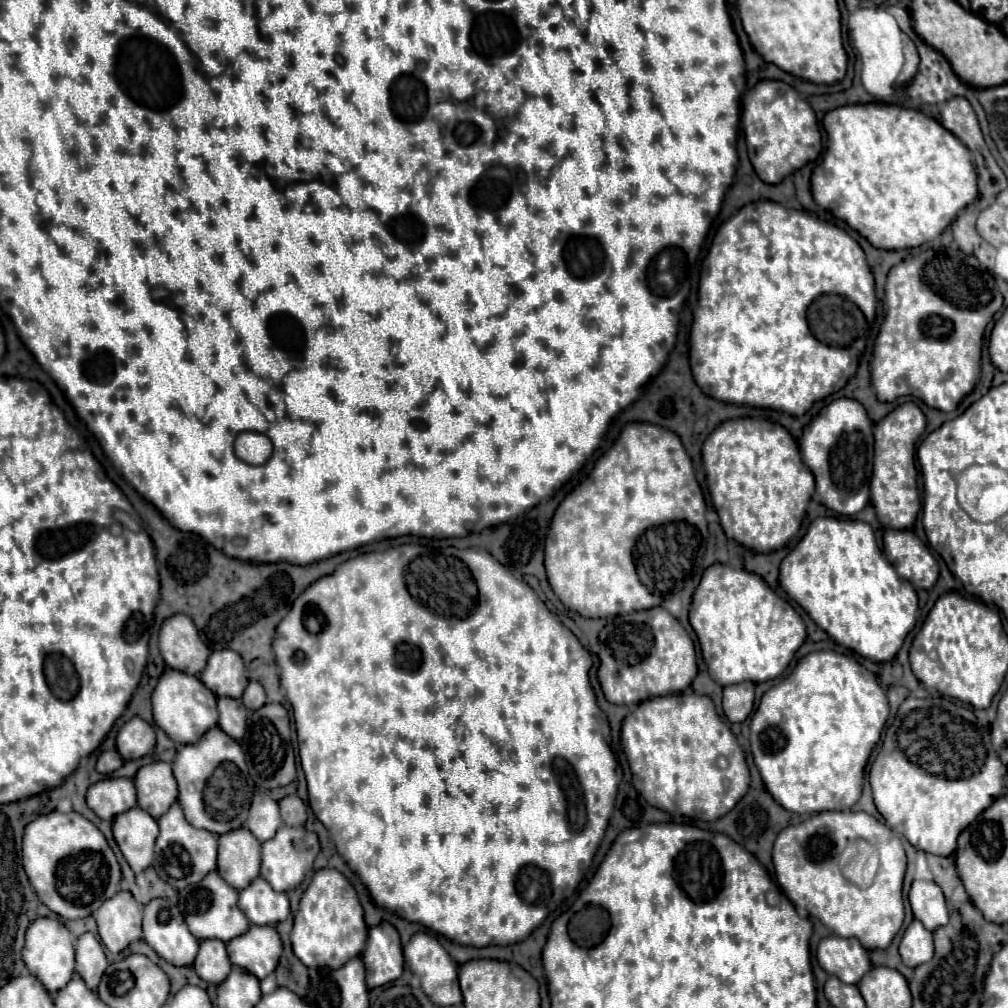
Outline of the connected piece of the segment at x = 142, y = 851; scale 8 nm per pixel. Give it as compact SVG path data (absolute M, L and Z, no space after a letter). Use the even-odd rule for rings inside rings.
M141 807L119 813L113 819L113 837L135 873L145 871L153 863L153 847L159 835L157 821Z

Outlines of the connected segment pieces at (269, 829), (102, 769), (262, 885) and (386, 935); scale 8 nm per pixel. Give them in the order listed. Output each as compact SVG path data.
M255 793L251 807L249 807L249 817L245 821L245 827L259 841L267 841L269 837L273 837L277 827L281 827L277 801L271 799L267 793Z
M111 749L111 751L103 751L99 757L97 757L97 771L99 773L111 773L115 769L119 769L123 765L123 759L121 755Z
M263 877L239 891L239 905L253 925L275 925L289 917L287 895L273 891Z
M383 921L369 929L369 941L363 951L367 969L367 987L379 987L391 983L403 973L403 951L397 929Z

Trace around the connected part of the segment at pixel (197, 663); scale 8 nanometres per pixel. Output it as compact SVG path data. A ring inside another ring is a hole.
M175 613L161 625L159 651L167 667L189 675L197 675L211 653L201 641L193 619L185 613Z

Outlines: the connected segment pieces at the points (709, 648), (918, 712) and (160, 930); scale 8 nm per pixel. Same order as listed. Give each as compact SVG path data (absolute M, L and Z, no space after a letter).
M721 563L705 569L693 593L689 623L697 633L709 675L719 685L777 679L807 635L797 611L759 575Z
M909 695L885 731L881 751L869 767L869 783L877 811L893 831L903 835L915 849L947 857L957 849L959 833L975 821L993 797L1001 795L1003 773L1003 763L991 747L989 729L977 721L973 711L945 697L917 699Z
M163 897L145 905L143 939L173 965L191 965L197 955L199 941L189 933L177 905Z

